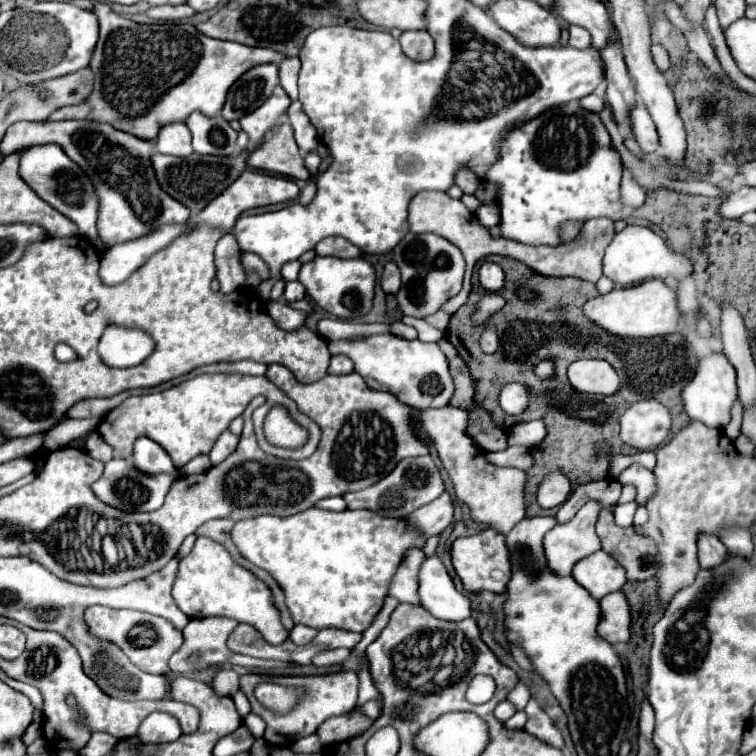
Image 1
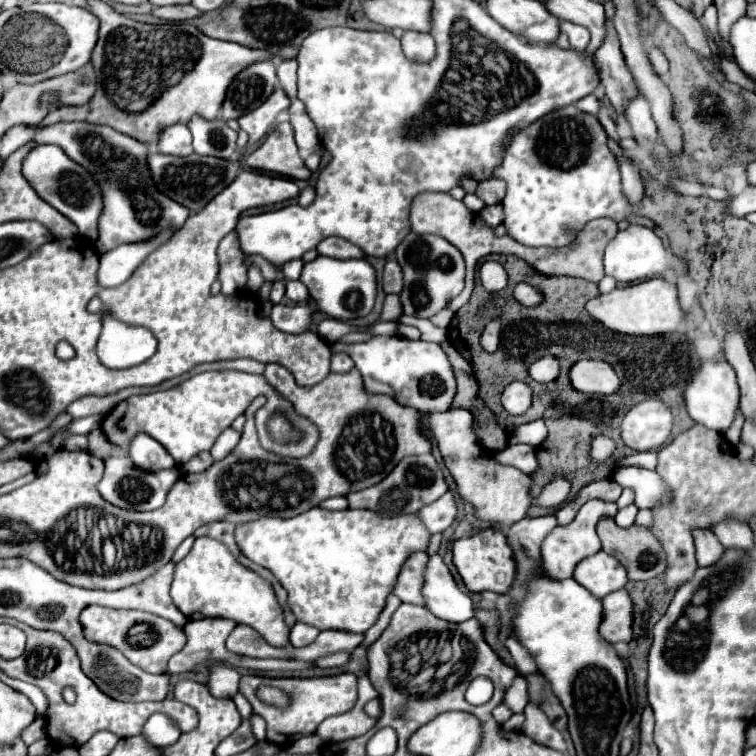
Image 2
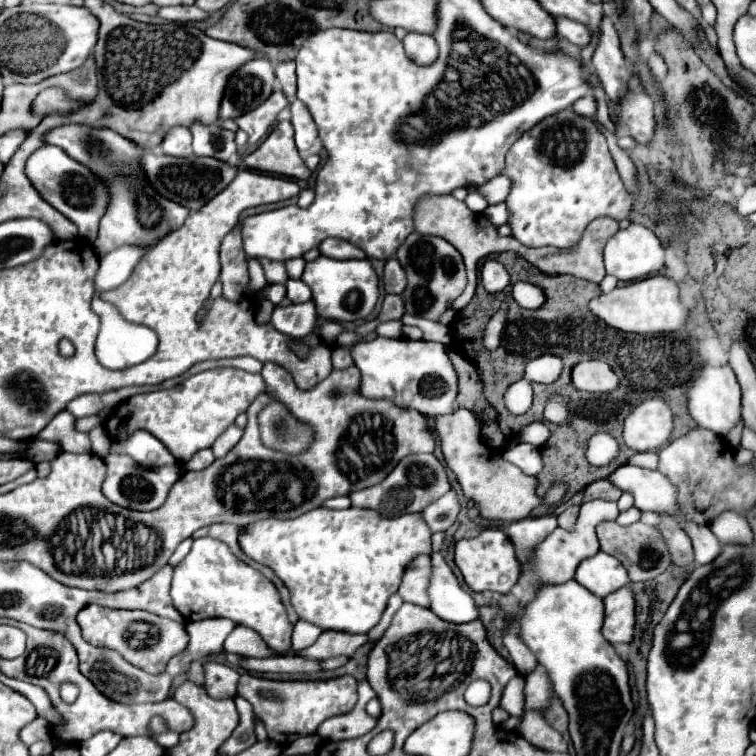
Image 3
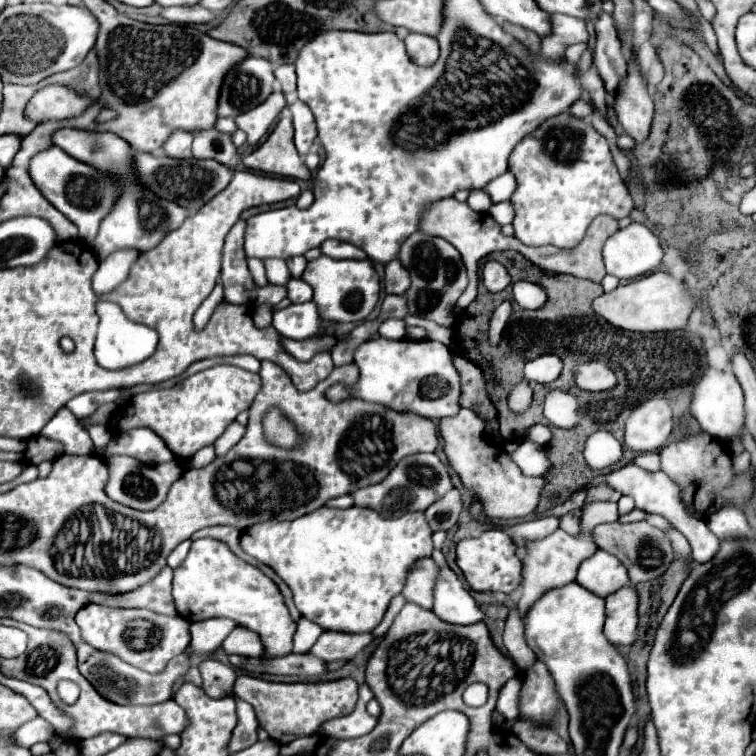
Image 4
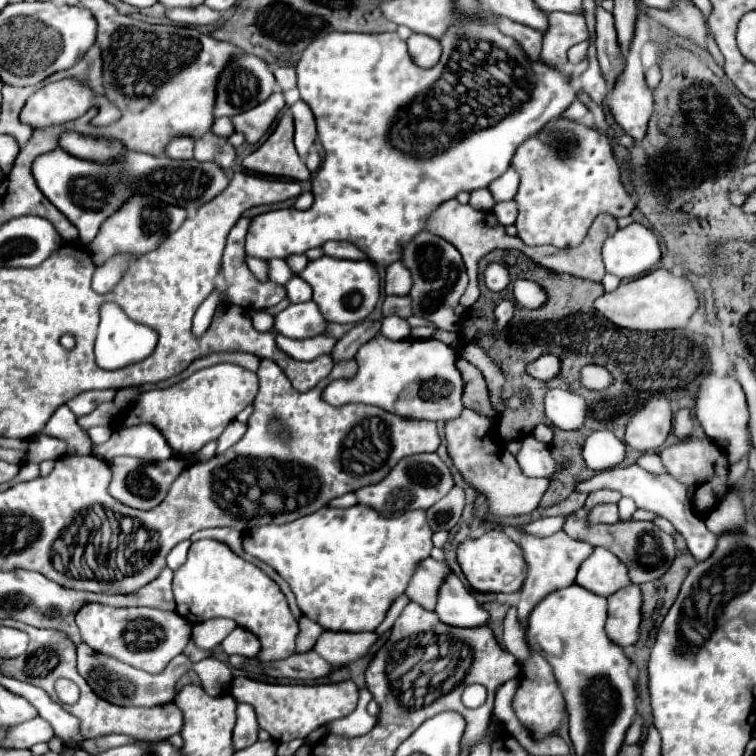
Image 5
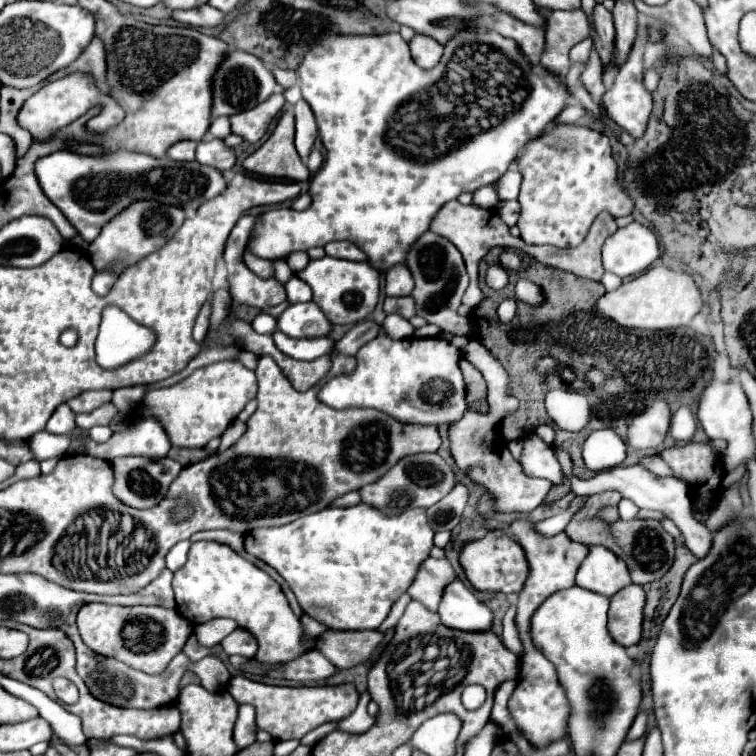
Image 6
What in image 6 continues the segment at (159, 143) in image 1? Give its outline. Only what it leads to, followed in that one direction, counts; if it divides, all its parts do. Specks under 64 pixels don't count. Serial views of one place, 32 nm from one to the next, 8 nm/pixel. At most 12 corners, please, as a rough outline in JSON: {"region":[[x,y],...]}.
{"region":[[176,142],[168,150],[172,160],[194,160],[196,142]]}

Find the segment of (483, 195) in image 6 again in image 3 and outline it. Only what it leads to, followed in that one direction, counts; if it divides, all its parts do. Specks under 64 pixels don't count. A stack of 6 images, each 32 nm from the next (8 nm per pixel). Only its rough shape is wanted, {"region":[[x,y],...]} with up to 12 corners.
{"region":[[476,190],[468,194],[466,204],[474,212],[488,208],[486,200]]}

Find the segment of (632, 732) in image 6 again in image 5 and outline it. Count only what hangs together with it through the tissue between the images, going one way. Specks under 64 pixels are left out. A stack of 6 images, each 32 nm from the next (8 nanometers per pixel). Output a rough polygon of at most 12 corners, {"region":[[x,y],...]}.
{"region":[[638,718],[627,730],[624,743],[639,741],[643,719]]}

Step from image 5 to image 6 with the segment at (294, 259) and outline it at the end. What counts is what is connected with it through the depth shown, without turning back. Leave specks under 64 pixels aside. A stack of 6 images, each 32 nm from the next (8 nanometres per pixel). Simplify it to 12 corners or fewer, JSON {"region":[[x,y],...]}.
{"region":[[307,252],[290,254],[286,260],[293,271],[307,266]]}

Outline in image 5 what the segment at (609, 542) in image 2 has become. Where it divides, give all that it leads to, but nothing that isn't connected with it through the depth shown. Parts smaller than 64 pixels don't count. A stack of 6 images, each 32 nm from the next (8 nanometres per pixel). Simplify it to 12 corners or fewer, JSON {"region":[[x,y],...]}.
{"region":[[592,492],[574,540],[602,546],[628,568],[634,584],[664,576],[674,538],[654,522],[588,524],[594,504],[618,502]]}

